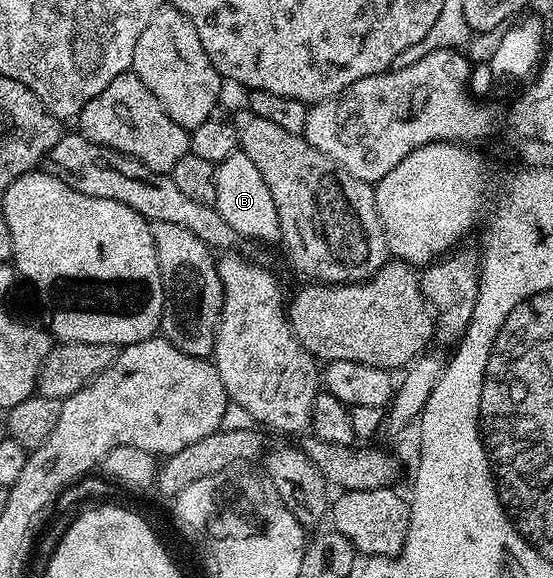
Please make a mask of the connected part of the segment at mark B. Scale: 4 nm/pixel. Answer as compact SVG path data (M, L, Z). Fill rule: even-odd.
M242 151L229 155L225 160L218 162L215 167L217 179L217 195L215 196L215 209L233 227L240 237L252 237L255 241L280 240L279 220L277 219L277 207L273 203L273 195L269 195L269 186L265 179L261 179L261 171L257 171L253 159Z

